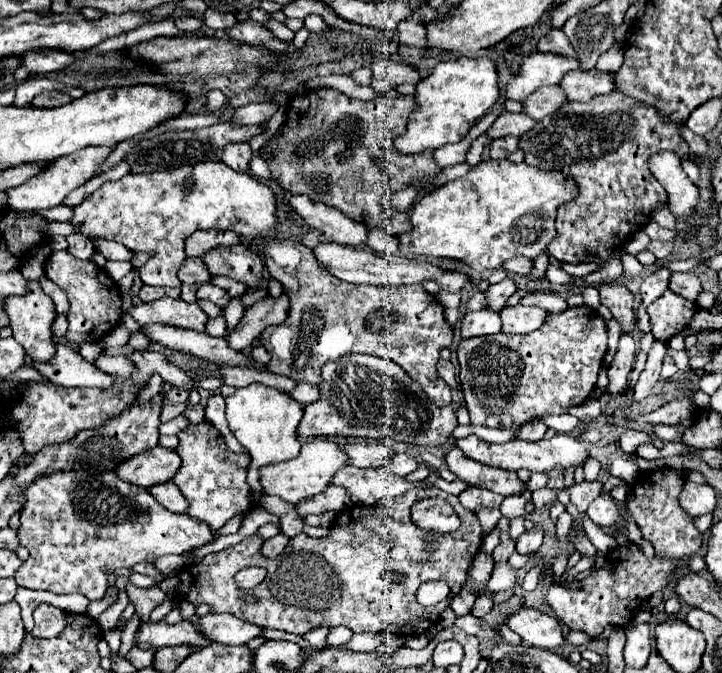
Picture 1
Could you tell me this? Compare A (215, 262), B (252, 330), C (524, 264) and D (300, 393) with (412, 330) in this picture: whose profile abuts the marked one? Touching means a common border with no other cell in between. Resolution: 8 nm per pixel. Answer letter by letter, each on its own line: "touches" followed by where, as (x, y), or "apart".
A: touches (262, 256)
B: touches (285, 318)
C: apart
D: touches (309, 383)

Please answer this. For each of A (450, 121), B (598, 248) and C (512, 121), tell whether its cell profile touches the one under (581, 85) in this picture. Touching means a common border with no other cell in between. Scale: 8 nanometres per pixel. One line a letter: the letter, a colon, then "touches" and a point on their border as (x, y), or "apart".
A: apart
B: touches (591, 99)
C: apart

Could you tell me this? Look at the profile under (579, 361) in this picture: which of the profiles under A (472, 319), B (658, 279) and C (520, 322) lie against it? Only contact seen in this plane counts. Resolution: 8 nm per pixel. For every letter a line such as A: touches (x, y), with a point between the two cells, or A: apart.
A: touches (482, 335)
B: apart
C: touches (529, 332)

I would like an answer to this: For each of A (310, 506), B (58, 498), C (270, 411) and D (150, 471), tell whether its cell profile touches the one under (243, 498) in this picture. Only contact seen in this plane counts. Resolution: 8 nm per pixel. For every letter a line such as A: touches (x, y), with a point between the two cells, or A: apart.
A: apart
B: touches (201, 521)
C: touches (246, 473)
D: touches (180, 463)

